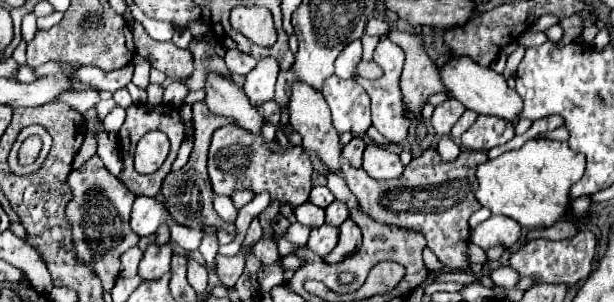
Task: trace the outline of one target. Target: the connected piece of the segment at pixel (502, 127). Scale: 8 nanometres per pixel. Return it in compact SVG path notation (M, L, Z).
M479 116L475 124L461 136L461 144L469 150L491 150L515 136L513 124L495 116Z

